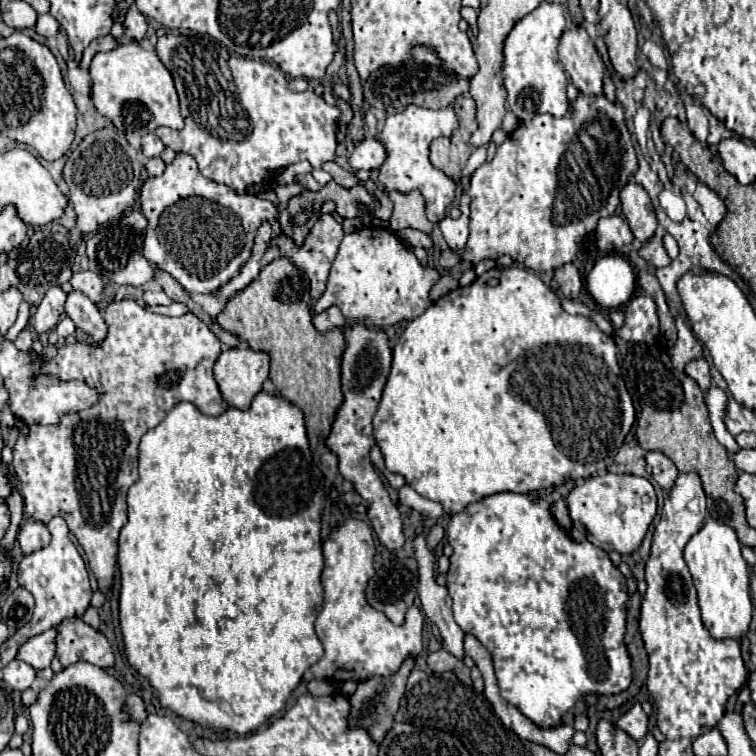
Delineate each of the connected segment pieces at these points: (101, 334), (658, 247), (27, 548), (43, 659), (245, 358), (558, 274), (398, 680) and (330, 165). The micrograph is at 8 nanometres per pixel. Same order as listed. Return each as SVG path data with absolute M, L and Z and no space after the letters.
M71 290L65 302L65 314L77 328L85 330L91 342L101 342L107 334L107 326L99 314L99 308L79 290Z
M655 234L647 244L643 244L639 248L639 256L643 256L647 260L647 264L655 266L655 268L661 268L661 266L667 266L671 262L671 258L667 256L665 248L663 248L663 242L661 242L661 234Z
M25 522L21 524L17 542L21 544L21 550L27 556L45 548L51 542L51 534L43 522Z
M45 630L29 638L17 652L17 660L27 662L35 670L47 668L55 658L55 634L57 630Z
M245 346L225 348L213 366L213 374L227 404L247 410L269 376L269 354Z
M565 264L555 270L555 280L559 282L559 290L565 298L577 298L581 292L581 276L573 264Z
M405 658L401 668L387 676L381 678L375 686L367 690L367 700L359 702L359 692L349 698L351 704L351 714L349 714L349 728L363 728L369 732L373 742L381 742L389 728L393 726L393 716L399 708L399 700L403 698L405 692L405 682L409 672L413 670L415 660Z
M334 161L326 162L322 168L332 176L332 179L338 185L347 189L352 187L352 175L354 175L353 172L342 169Z

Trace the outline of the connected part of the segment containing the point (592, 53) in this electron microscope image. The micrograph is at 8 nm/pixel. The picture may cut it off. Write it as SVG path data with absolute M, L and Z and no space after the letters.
M583 24L567 28L561 34L559 42L559 60L565 66L565 72L577 86L577 90L585 94L601 94L603 86L603 60L597 54L589 34L585 32Z

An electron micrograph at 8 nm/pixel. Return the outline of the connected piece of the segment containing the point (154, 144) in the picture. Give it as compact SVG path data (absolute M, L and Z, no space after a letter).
M149 132L149 134L145 134L143 138L141 138L141 152L143 152L143 156L147 156L147 158L153 158L153 156L159 156L161 152L163 152L163 142L155 136L155 132Z

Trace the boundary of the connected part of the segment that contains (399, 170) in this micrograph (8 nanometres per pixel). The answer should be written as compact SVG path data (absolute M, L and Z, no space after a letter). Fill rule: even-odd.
M407 106L403 112L387 116L387 122L381 130L381 140L387 148L387 160L379 168L379 184L385 192L399 190L403 194L411 190L419 190L425 198L427 218L431 222L439 222L445 214L449 204L455 200L455 184L447 184L449 178L443 172L433 172L433 164L429 160L429 144L437 136L451 136L457 128L457 116L453 108L443 110L427 110L419 106ZM443 182L443 184L439 184Z

